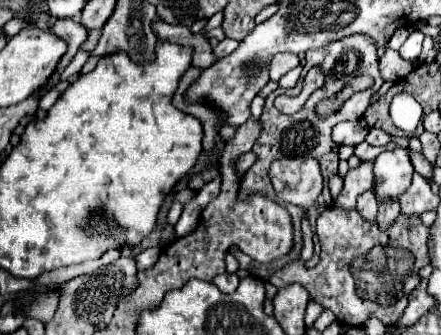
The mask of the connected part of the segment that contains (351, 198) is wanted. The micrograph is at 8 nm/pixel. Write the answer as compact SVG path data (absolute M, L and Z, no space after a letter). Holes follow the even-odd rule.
M364 161L358 169L352 169L344 179L346 179L346 183L344 183L340 195L334 199L334 207L338 207L338 209L354 209L358 195L362 195L364 191L368 191L372 187L372 181L374 181L372 161ZM364 169L368 169L368 181L364 179ZM354 177L356 177L356 181L354 181Z

